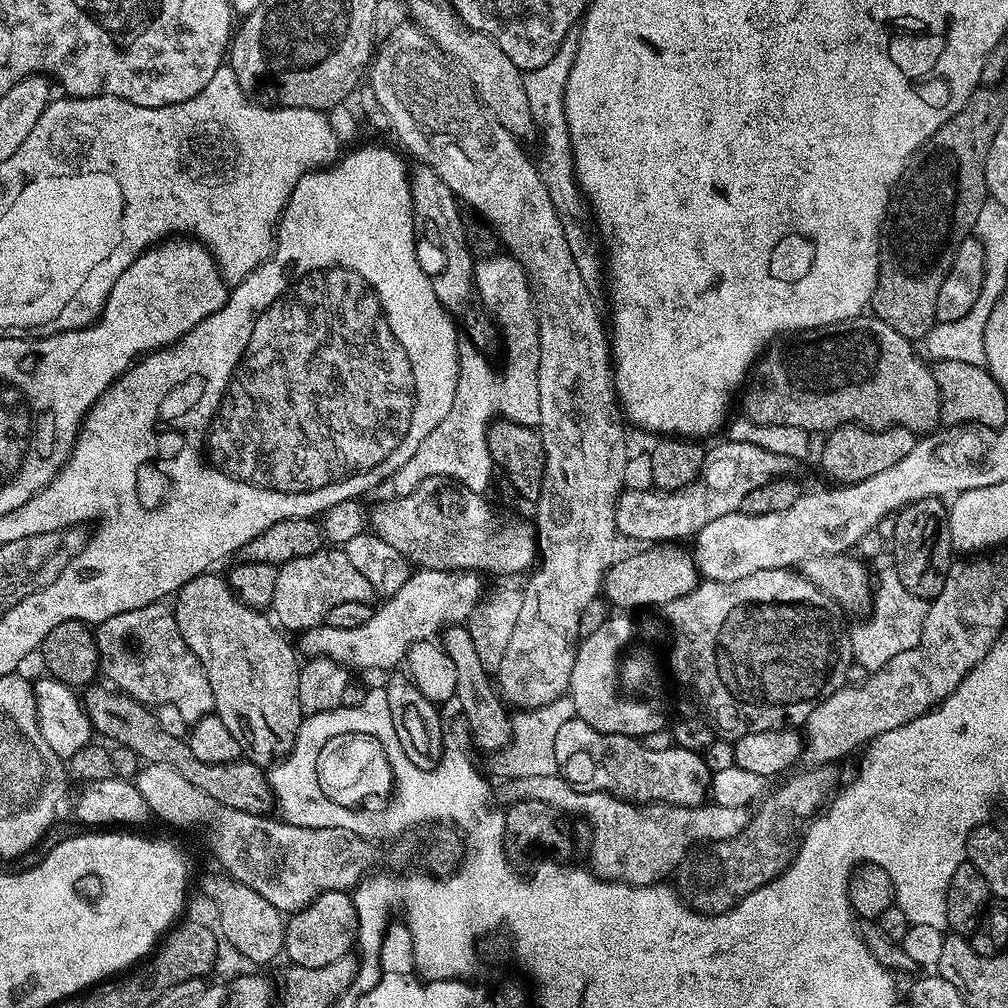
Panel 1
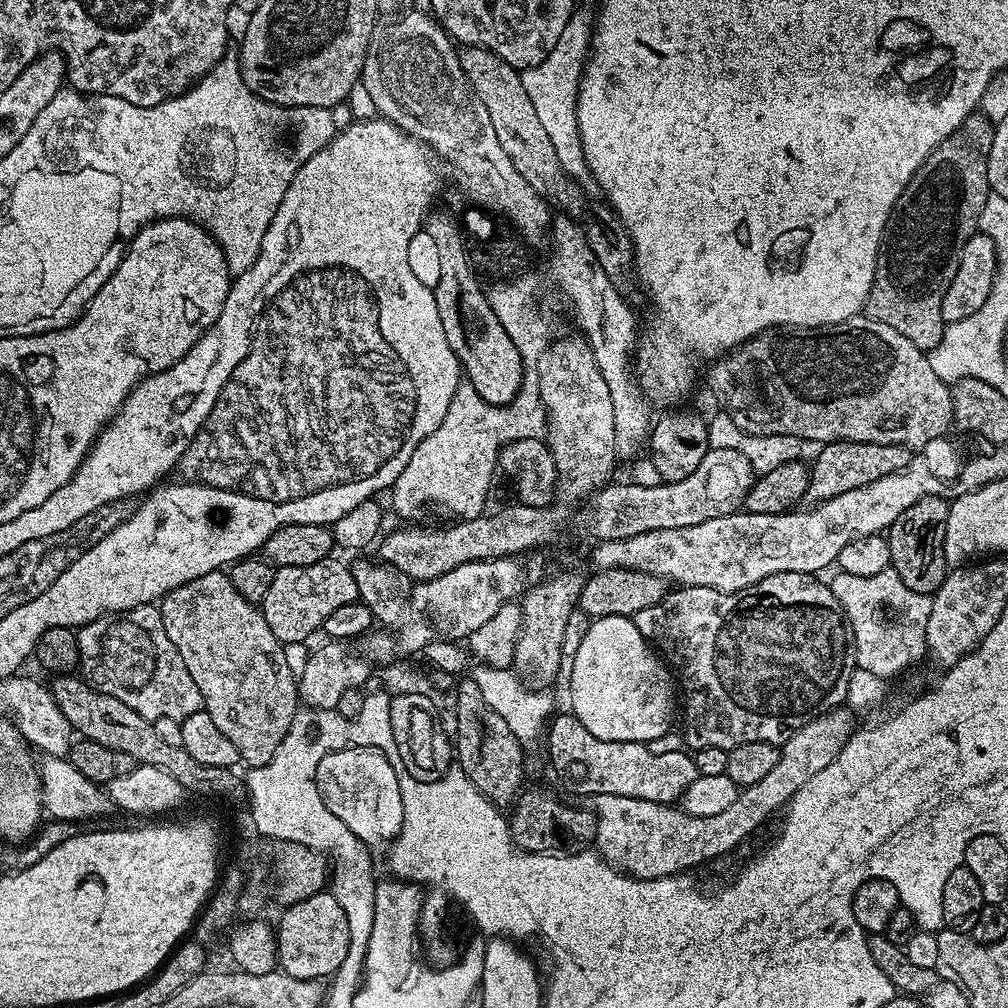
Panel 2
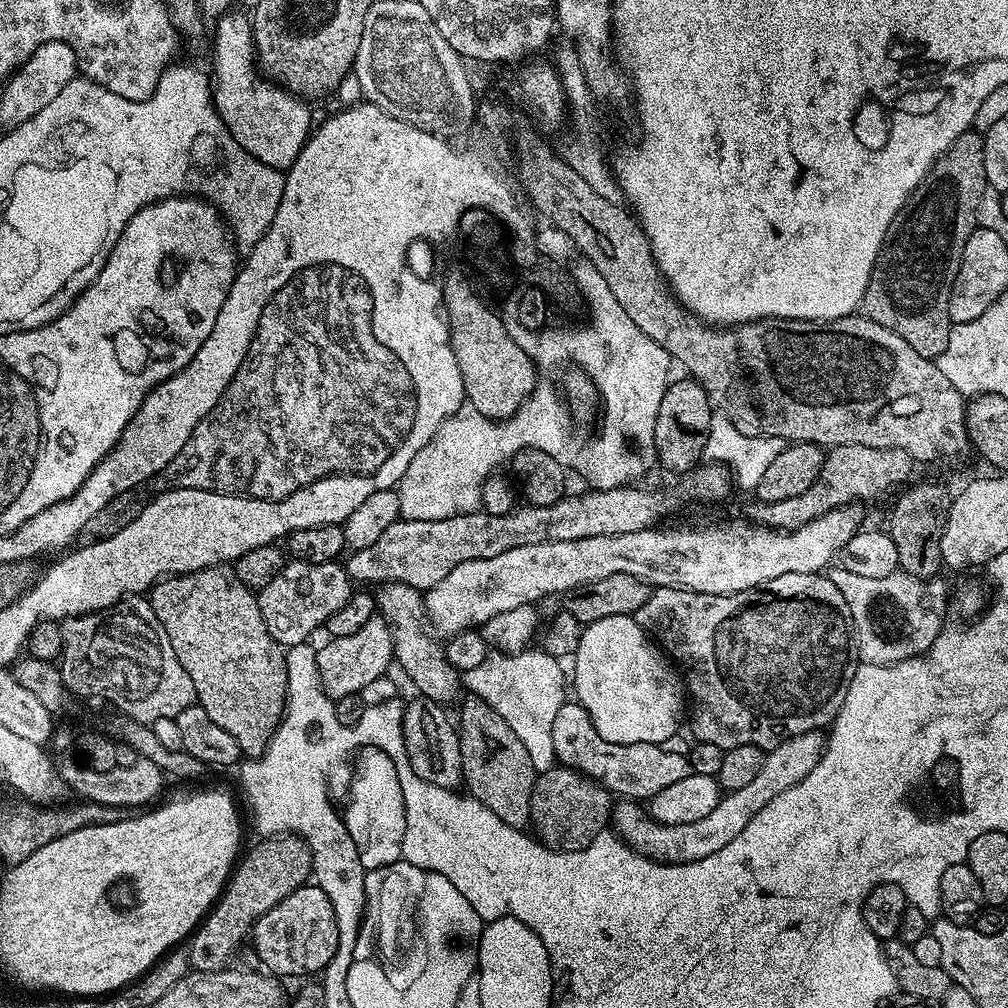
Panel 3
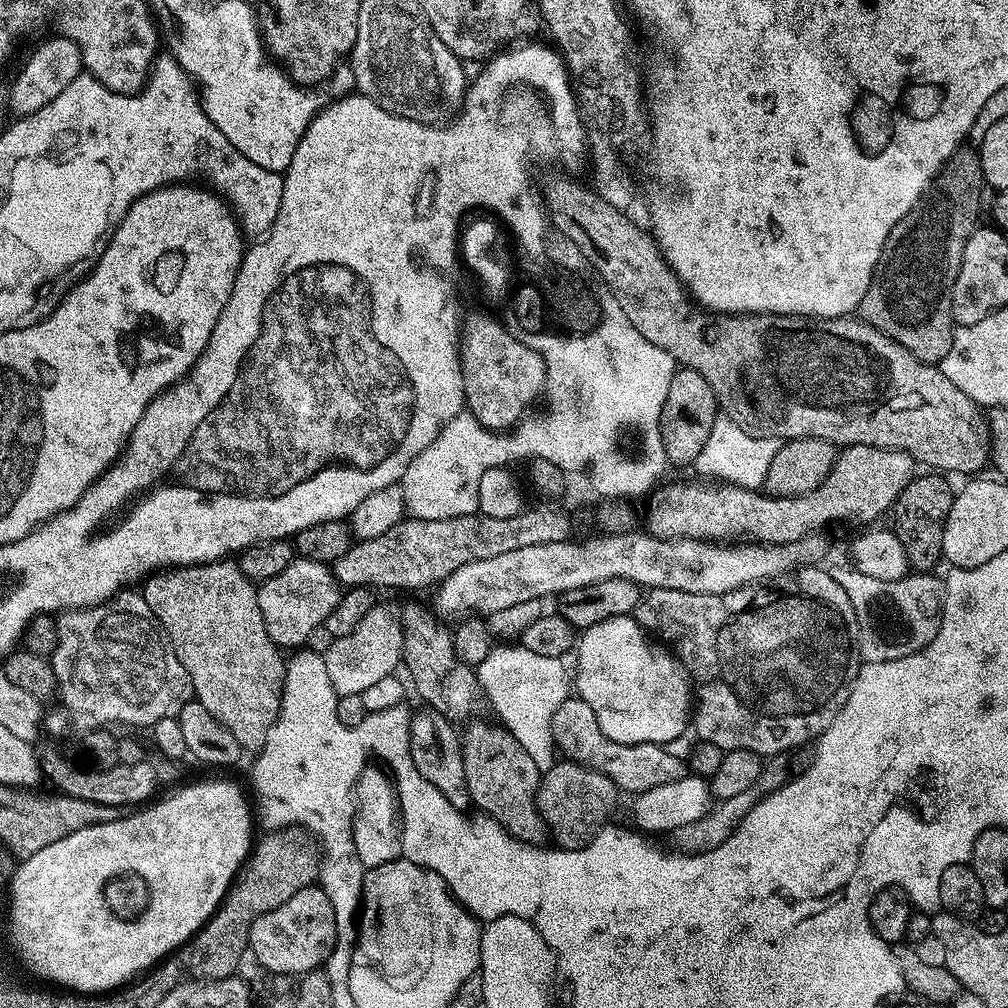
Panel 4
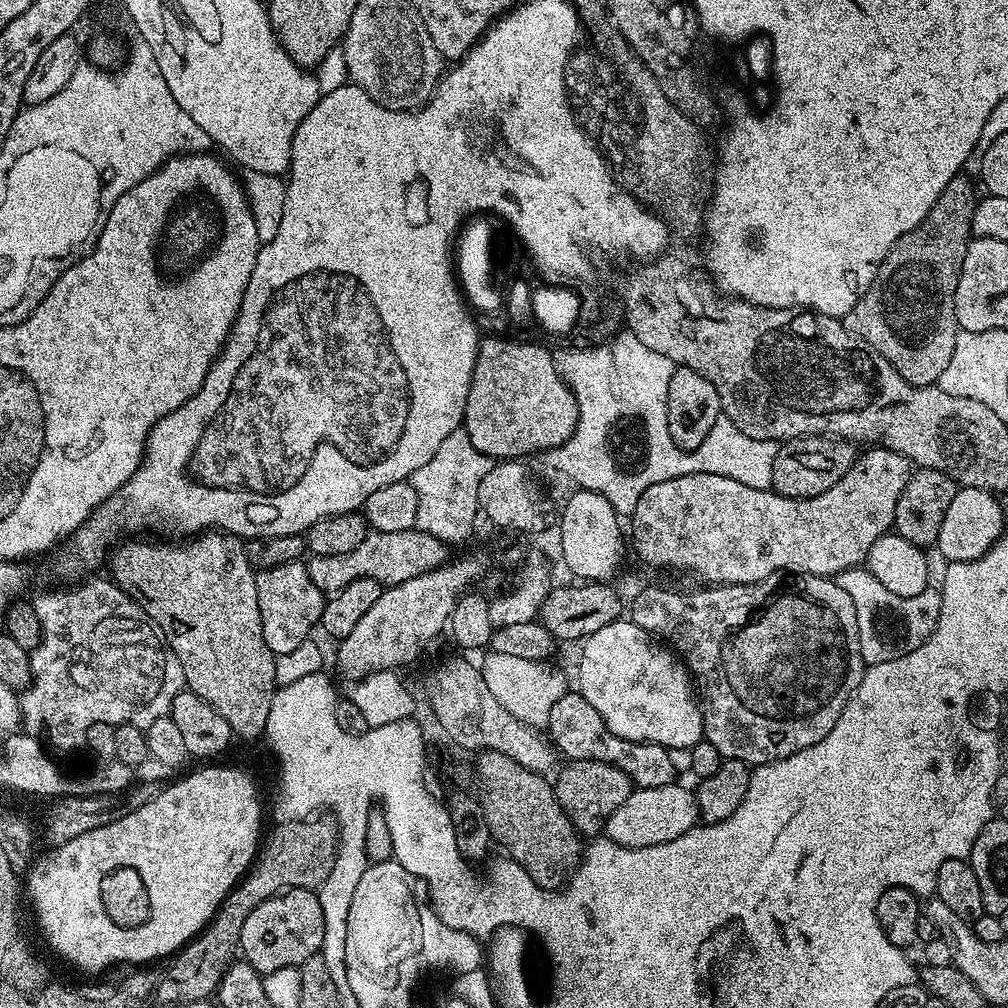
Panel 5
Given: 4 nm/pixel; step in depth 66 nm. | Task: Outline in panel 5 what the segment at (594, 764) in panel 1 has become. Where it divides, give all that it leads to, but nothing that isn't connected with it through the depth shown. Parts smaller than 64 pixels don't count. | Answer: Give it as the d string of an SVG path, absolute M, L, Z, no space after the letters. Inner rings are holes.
M568 690L558 702L551 707L549 722L546 727L547 735L554 745L555 751L569 761L593 760L606 762L610 766L618 766L631 778L636 788L661 788L673 783L677 779L677 772L670 762L668 749L660 744L634 742L626 738L618 738L618 734L611 732L606 722L586 702L586 698L579 690Z

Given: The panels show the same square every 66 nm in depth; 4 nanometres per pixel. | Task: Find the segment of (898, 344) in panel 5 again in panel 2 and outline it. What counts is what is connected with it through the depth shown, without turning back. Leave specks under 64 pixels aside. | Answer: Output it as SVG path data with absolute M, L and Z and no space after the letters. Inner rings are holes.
M977 110L918 166L884 227L866 312L925 350L942 342L942 298L954 282L962 246L977 232L979 215L986 205L990 142L994 142L993 121Z

